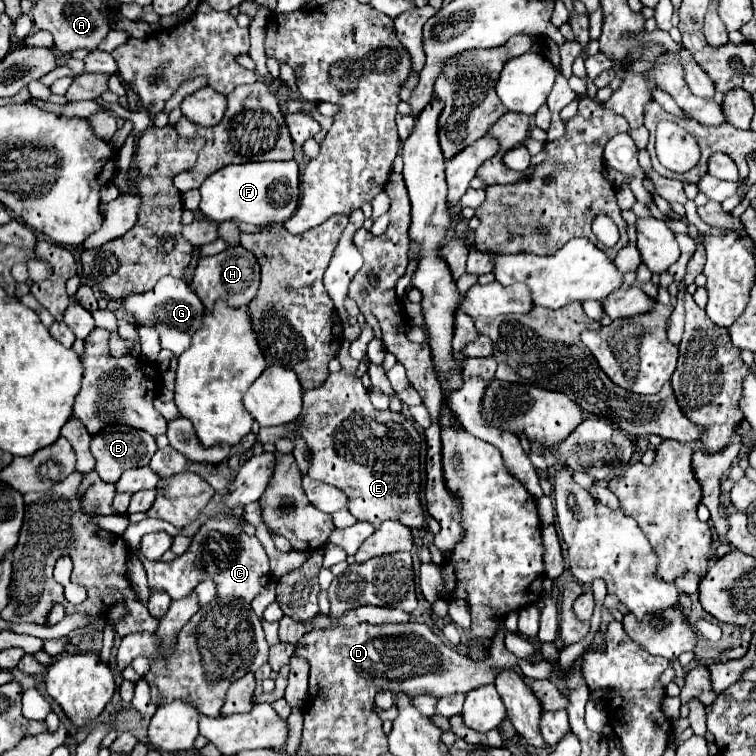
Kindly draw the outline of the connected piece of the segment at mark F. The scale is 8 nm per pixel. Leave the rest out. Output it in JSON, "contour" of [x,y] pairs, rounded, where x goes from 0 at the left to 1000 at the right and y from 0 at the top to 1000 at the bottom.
{"contour":[[[325,214],[304,217],[283,228],[265,246],[267,267],[265,280],[272,291],[296,294],[315,288],[336,299],[376,296],[394,272],[397,241],[394,241],[394,217],[384,214]]]}

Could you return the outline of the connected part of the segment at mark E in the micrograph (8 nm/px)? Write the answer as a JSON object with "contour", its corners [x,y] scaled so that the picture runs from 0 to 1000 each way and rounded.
{"contour":[[[455,450],[447,466],[452,481],[450,492],[434,497],[434,503],[402,521],[402,542],[394,561],[394,574],[405,582],[413,616],[407,630],[431,640],[450,646],[460,653],[460,675],[474,688],[484,688],[492,696],[503,696],[508,688],[526,688],[545,701],[556,701],[561,693],[561,675],[556,669],[553,646],[556,646],[556,574],[548,561],[534,550],[519,542],[497,542],[489,532],[487,516],[479,511],[476,500],[468,497],[474,476],[463,471],[463,452]]]}

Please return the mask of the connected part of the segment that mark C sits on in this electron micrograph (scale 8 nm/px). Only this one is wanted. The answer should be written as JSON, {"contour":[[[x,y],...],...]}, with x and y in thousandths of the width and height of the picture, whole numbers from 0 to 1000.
{"contour":[[[283,683],[278,685],[265,704],[257,709],[251,725],[228,743],[198,743],[185,735],[185,743],[196,762],[196,778],[201,783],[220,783],[228,794],[249,788],[267,767],[283,767],[288,772],[288,788],[312,788],[325,799],[357,770],[354,735],[339,709],[325,709],[317,698],[317,690],[307,683]]]}

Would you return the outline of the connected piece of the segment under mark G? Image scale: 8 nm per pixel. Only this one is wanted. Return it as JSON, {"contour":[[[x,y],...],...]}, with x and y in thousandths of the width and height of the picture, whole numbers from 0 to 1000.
{"contour":[[[228,365],[214,368],[204,384],[193,389],[175,389],[161,397],[161,410],[169,418],[177,418],[188,431],[204,431],[212,442],[214,460],[228,463],[230,472],[235,474],[249,458],[254,442],[267,431],[267,399],[265,394],[249,381],[246,373],[233,370]]]}

